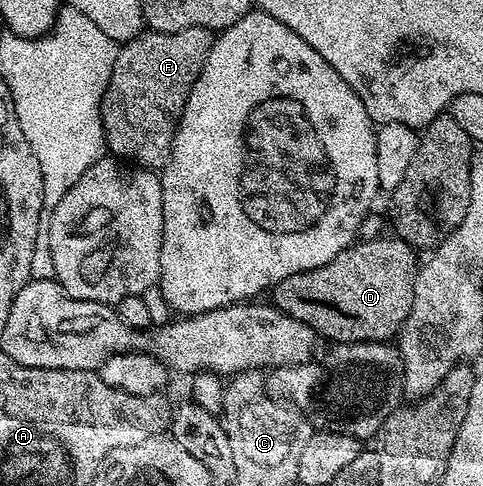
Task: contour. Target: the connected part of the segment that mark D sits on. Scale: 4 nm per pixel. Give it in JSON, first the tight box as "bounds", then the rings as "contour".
{"bounds":[270,236,417,344],"contour":[[[395,236],[357,241],[334,260],[282,280],[270,291],[271,305],[294,320],[302,320],[332,344],[383,342],[400,333],[414,304],[417,251]]]}

